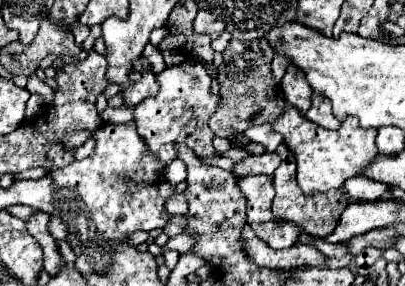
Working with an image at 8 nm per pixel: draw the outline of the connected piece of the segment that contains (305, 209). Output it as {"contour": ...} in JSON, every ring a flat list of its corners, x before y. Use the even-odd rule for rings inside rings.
{"contour":[[284,143,278,145,276,153,280,155,282,163,272,175,274,177,274,189,276,189,276,197,274,197,274,203,272,203,272,213,276,213,284,221,292,221,294,225,300,225,300,229,310,233,310,235,326,237,328,233,334,231,342,209,348,205,348,195,342,189,330,189,328,193,304,195,300,191,298,183,296,183,296,161,294,161,292,153,288,151,288,147]]}

